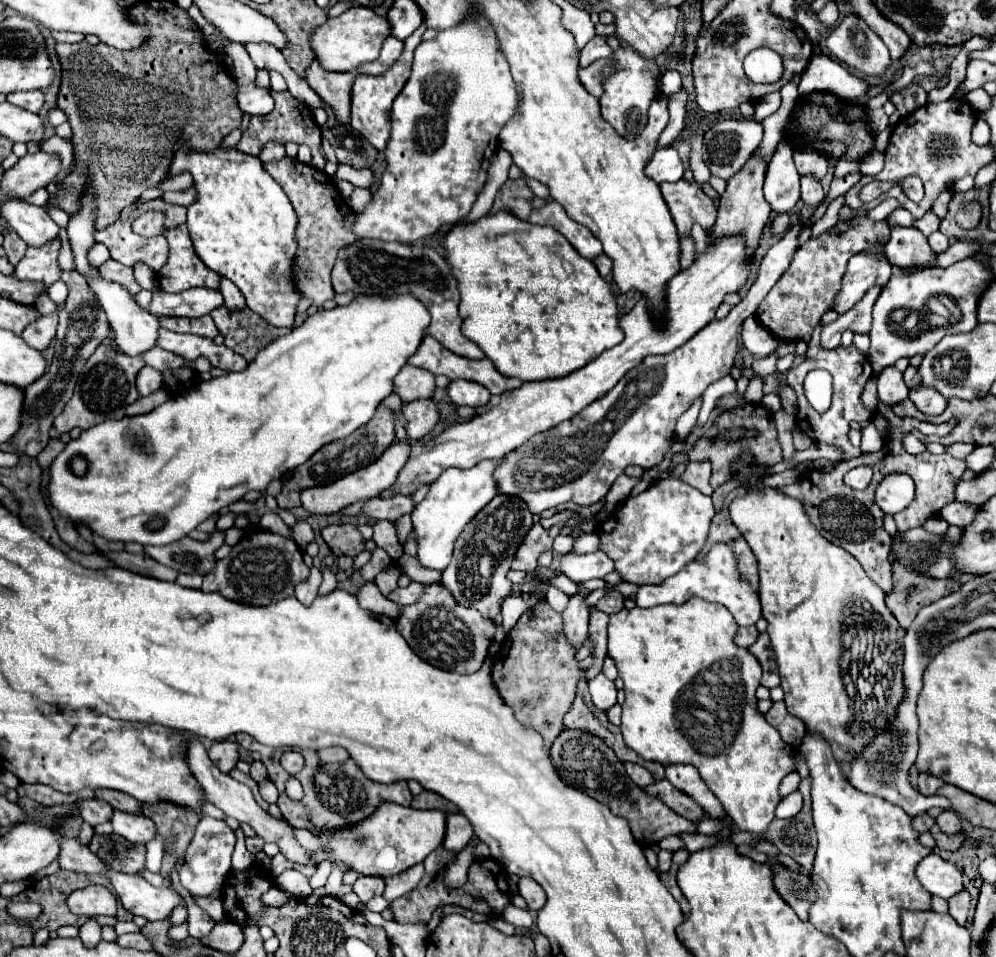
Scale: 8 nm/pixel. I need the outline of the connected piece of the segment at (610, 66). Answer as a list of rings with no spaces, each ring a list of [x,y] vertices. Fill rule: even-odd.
[[[597,59],[591,65],[579,69],[579,79],[591,95],[601,97],[603,95],[603,79],[613,75],[613,71],[615,71],[613,59]]]

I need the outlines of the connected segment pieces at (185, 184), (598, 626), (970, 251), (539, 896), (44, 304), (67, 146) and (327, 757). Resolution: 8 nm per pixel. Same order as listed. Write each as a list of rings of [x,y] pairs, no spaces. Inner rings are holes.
[[[184,171],[175,177],[164,180],[158,185],[154,186],[154,188],[162,190],[164,192],[179,191],[190,188],[192,185],[193,185],[192,175],[189,172]]]
[[[593,609],[591,613],[591,621],[589,621],[589,637],[593,639],[595,643],[595,665],[591,669],[587,669],[587,679],[595,677],[599,671],[601,671],[601,665],[603,665],[603,657],[607,655],[607,623],[609,623],[609,615]]]
[[[955,241],[945,253],[937,255],[937,265],[939,265],[939,267],[947,267],[947,265],[951,265],[953,261],[961,261],[961,259],[965,259],[965,257],[975,255],[977,251],[979,251],[979,247],[973,245],[973,243]]]
[[[523,877],[519,881],[519,893],[527,901],[529,909],[535,909],[535,911],[539,911],[547,901],[547,895],[545,895],[543,887],[535,879],[529,879],[529,877]]]
[[[41,293],[39,297],[37,297],[37,301],[35,301],[35,305],[37,305],[37,309],[39,309],[39,313],[41,315],[51,315],[51,313],[59,313],[59,311],[63,311],[65,309],[65,303],[53,303],[51,299],[49,299],[49,295],[47,293]]]
[[[51,137],[51,139],[47,139],[47,141],[41,141],[41,143],[39,143],[39,149],[45,151],[45,153],[57,153],[57,155],[61,157],[63,169],[61,169],[61,173],[57,175],[55,181],[63,179],[63,177],[67,175],[67,171],[69,171],[69,165],[71,165],[71,153],[73,153],[71,143],[65,141],[65,139],[59,139],[59,137]]]
[[[327,747],[319,751],[321,763],[343,763],[345,759],[349,759],[349,753],[343,747]]]

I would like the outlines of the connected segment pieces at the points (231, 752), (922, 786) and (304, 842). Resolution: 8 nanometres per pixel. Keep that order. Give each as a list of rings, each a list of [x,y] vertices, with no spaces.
[[[223,739],[223,741],[215,741],[209,749],[209,759],[223,771],[229,773],[235,763],[239,761],[239,751],[237,751],[237,743]]]
[[[927,773],[919,775],[919,791],[921,791],[921,795],[935,795],[941,785],[943,785],[943,781],[933,777],[933,775],[927,775]]]
[[[294,828],[294,834],[301,846],[310,851],[323,851],[323,845],[317,841],[312,832],[306,829]]]

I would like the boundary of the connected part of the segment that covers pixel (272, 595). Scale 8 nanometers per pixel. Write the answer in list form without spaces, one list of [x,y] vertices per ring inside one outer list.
[[[261,529],[249,533],[233,547],[233,551],[227,557],[217,561],[215,571],[211,575],[205,575],[201,591],[203,593],[217,591],[227,599],[245,605],[271,605],[277,603],[279,599],[293,597],[295,585],[303,583],[307,577],[309,567],[303,563],[303,553],[299,553],[297,543],[277,533]]]

